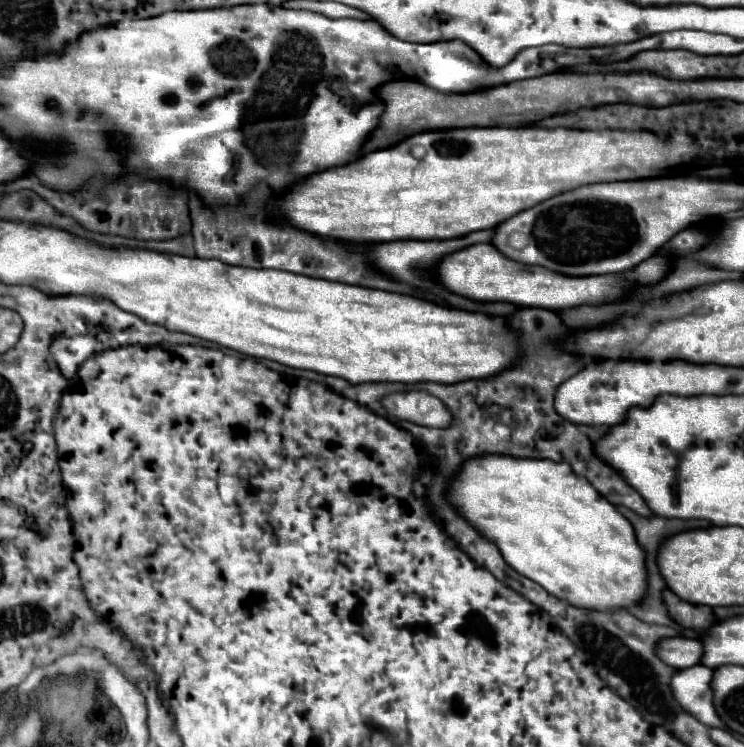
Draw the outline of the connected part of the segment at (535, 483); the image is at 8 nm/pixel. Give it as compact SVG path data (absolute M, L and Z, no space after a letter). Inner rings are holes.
M504 455L468 459L452 483L450 501L484 537L496 541L508 565L558 599L574 607L608 613L644 603L648 593L646 551L640 547L632 523L584 477L576 475L568 463L548 459L504 459Z

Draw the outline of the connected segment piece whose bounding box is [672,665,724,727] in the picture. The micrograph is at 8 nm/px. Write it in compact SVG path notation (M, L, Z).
M706 665L682 669L672 679L672 691L676 699L680 699L680 705L686 711L692 711L692 715L696 715L702 723L708 723L710 727L724 727L712 703L712 675L714 669Z

